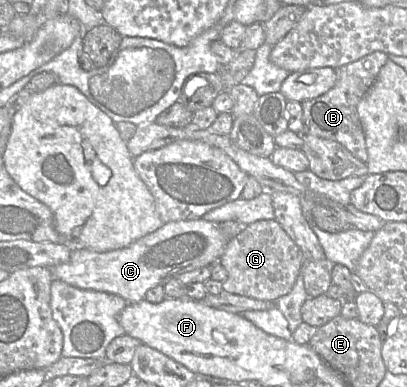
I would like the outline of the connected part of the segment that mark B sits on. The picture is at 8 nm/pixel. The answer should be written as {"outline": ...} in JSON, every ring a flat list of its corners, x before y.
{"outline":[[375,51,357,61,337,68,337,81,329,91,319,97,301,102,304,131,340,143,353,156,366,163,368,152,365,134,357,113,357,105,374,83,381,67,388,60,385,52]]}

